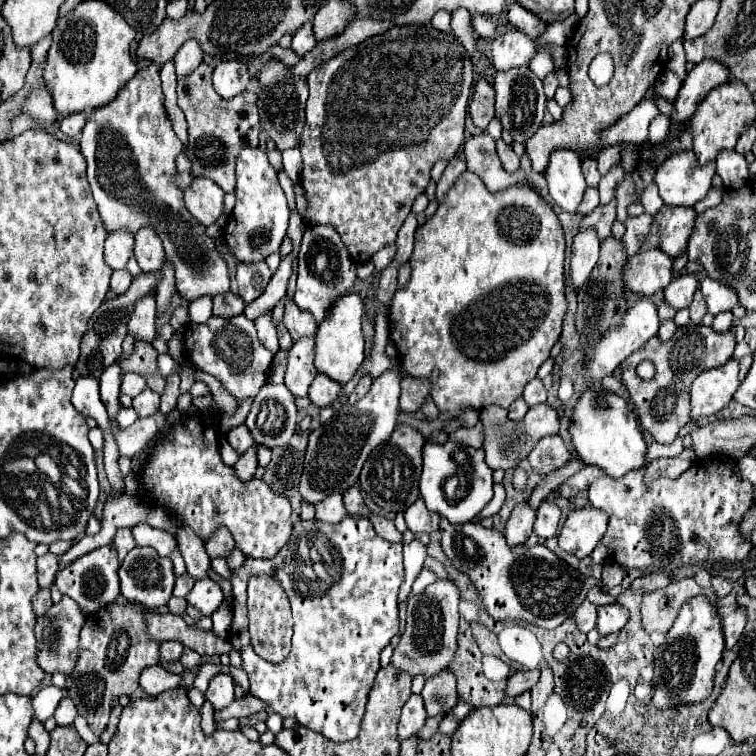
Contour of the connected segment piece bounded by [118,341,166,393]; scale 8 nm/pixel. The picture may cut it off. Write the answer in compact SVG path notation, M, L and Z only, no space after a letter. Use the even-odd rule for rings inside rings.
M138 341L134 345L134 351L130 353L130 357L122 357L118 359L118 365L122 369L122 373L138 373L146 379L146 385L156 391L162 393L166 379L158 373L158 365L156 365L156 357L158 353L154 351L154 347L146 341Z

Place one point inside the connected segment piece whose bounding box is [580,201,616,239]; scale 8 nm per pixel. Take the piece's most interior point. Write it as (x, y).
(602, 217)

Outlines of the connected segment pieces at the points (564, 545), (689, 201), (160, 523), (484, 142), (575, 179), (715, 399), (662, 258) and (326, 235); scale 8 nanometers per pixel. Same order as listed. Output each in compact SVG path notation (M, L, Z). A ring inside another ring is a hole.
M592 507L574 509L564 521L564 527L560 531L558 537L560 549L578 559L588 557L604 537L606 523L608 523L606 515L594 511Z
M676 151L656 167L654 183L658 185L664 205L696 205L712 187L714 173L714 161L700 167L692 151Z
M124 493L120 497L110 499L104 505L104 515L100 519L100 525L102 525L100 531L96 535L84 535L68 553L64 553L60 557L60 565L72 563L82 555L90 553L102 545L112 543L114 533L120 527L134 527L138 523L148 523L152 527L166 529L172 535L176 535L176 531L178 531L174 525L174 519L170 519L170 515L166 511L162 511L160 507L150 507L146 503L140 503L134 495Z
M480 133L480 135L476 135L476 137L466 139L466 143L464 143L464 155L466 155L466 165L468 165L468 169L470 169L472 173L476 173L476 175L486 183L486 187L488 187L490 191L494 191L494 193L496 193L496 191L504 191L504 189L508 189L508 187L512 187L512 185L530 185L530 187L534 187L534 185L528 181L528 175L526 175L522 169L518 169L516 173L504 171L500 159L498 159L498 155L496 155L496 149L494 149L494 139L490 139L490 135L486 135L486 133Z
M560 149L550 157L546 181L552 199L568 213L574 213L584 197L586 181L582 179L582 161L574 151Z
M730 359L718 369L710 369L696 377L690 389L690 419L710 417L724 409L738 389L738 361Z
M646 249L630 257L622 269L624 289L640 289L640 295L654 295L672 281L672 259L658 249Z
M318 225L308 227L302 237L302 249L298 257L298 281L296 281L296 293L294 301L300 309L314 315L314 319L320 323L320 319L326 315L326 311L332 307L332 303L346 295L356 281L356 265L350 261L350 255L338 235L338 231L332 225Z

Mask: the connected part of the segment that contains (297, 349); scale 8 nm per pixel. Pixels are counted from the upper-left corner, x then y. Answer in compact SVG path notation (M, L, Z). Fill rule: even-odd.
M302 337L294 341L288 353L288 367L284 375L284 385L294 397L306 397L308 389L316 377L314 367L314 339Z

